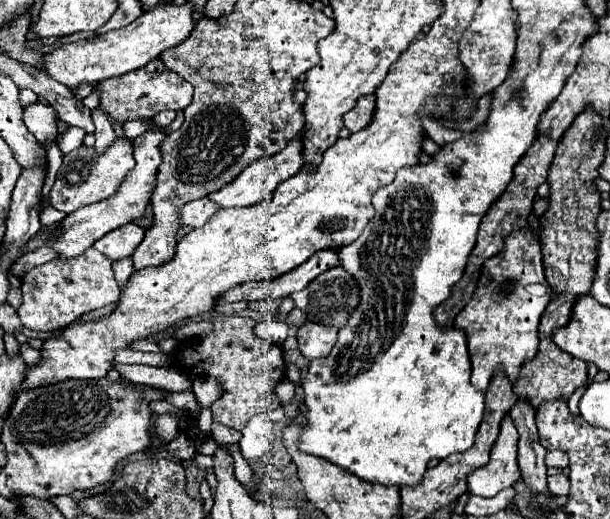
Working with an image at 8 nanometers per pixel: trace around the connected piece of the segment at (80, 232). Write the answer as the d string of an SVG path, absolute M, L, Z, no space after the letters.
M151 129L147 133L143 133L141 137L135 139L135 151L133 151L133 157L135 157L135 167L131 169L131 173L125 177L123 185L119 187L119 193L115 193L115 197L109 197L107 201L101 201L101 203L95 203L95 205L87 205L87 207L81 207L77 209L75 213L67 215L63 221L61 221L61 235L57 237L57 241L49 243L47 247L55 249L59 253L59 257L63 259L69 259L69 257L77 257L79 253L87 251L97 239L101 239L105 233L121 227L121 225L127 225L127 223L133 223L137 221L139 217L143 217L145 213L145 207L149 205L151 201L151 193L155 189L155 175L157 175L157 169L161 165L161 151L159 151L159 143L163 141L163 133L159 133L159 129Z

